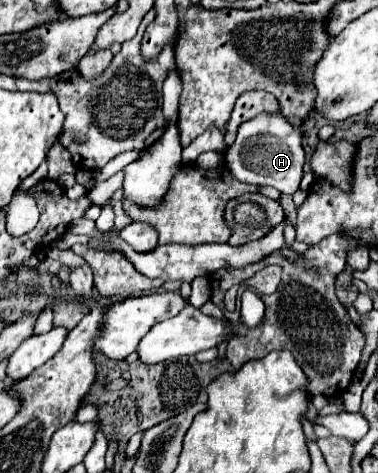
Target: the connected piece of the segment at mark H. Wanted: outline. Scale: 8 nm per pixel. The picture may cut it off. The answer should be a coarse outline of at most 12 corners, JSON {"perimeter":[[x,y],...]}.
{"perimeter":[[278,113],[240,125],[226,167],[242,183],[292,195],[300,187],[300,129]]}

